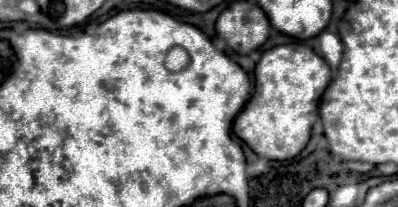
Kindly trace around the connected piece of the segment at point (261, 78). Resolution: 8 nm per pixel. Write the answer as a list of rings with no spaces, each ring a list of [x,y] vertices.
[[[302,42],[282,44],[266,50],[254,68],[254,94],[234,120],[234,134],[266,160],[290,160],[310,140],[312,124],[318,118],[320,94],[332,80],[330,66]]]

